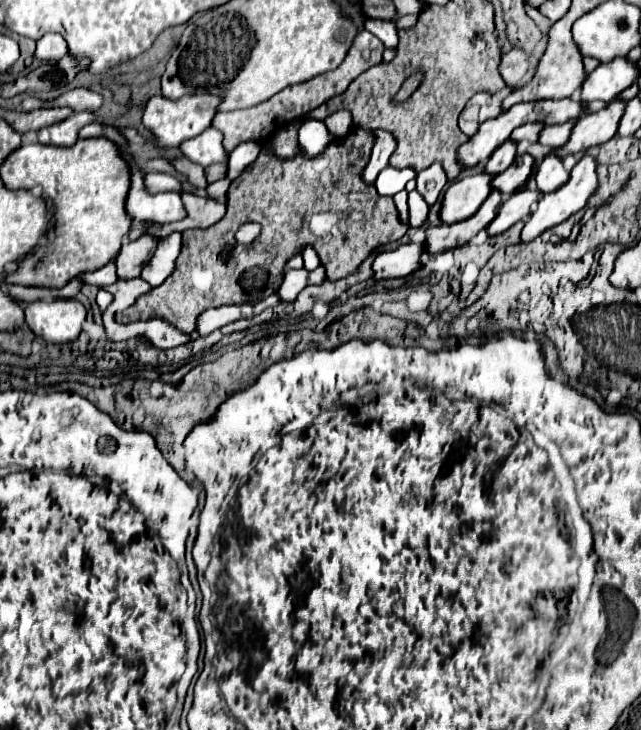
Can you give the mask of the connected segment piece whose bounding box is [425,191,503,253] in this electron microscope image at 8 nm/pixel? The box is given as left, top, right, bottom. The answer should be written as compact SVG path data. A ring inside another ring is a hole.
M491 191L491 195L485 199L481 209L459 223L453 225L439 225L439 227L429 227L427 229L427 253L437 253L445 249L455 249L465 245L471 237L475 237L481 229L485 229L491 221L493 215L497 215L497 207L503 203L503 197L499 191Z

